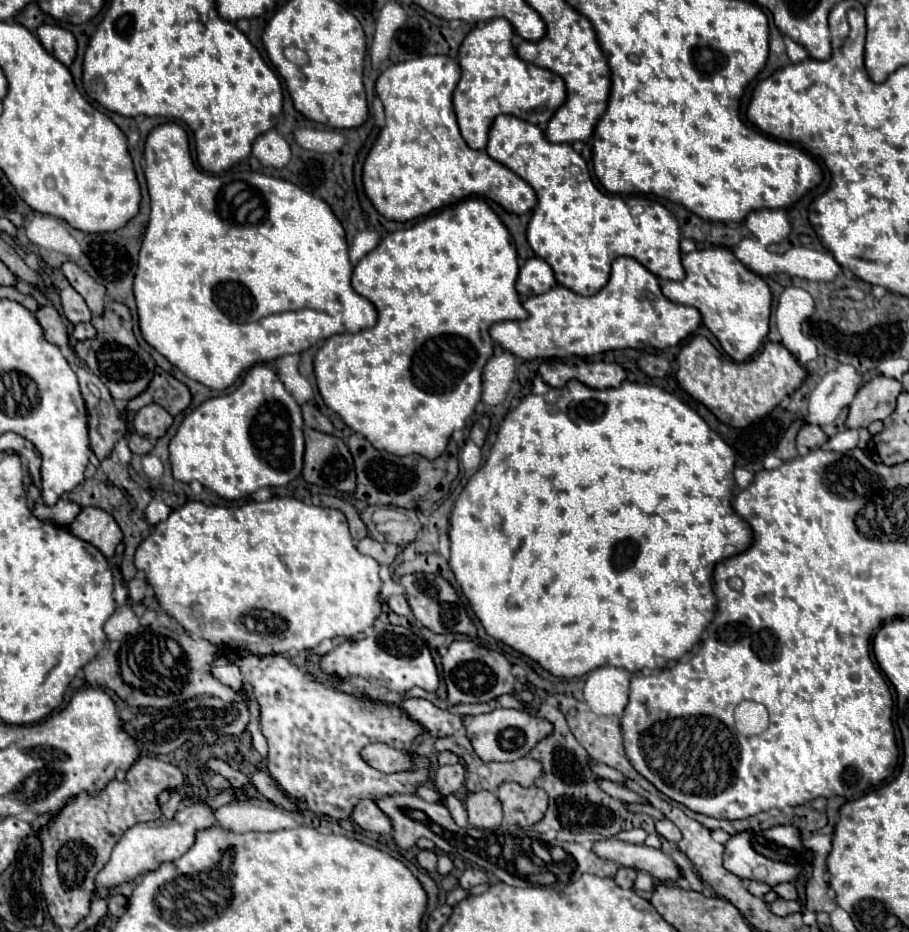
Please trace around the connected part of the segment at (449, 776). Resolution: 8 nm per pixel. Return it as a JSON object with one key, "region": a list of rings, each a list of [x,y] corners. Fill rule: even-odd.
{"region":[[[461,763],[439,767],[437,773],[433,775],[433,781],[443,797],[447,797],[449,793],[455,793],[463,785],[463,779],[465,779],[465,769]]]}

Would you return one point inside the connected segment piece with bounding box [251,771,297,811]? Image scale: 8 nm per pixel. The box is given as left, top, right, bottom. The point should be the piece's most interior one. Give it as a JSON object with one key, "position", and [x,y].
{"position":[263,782]}

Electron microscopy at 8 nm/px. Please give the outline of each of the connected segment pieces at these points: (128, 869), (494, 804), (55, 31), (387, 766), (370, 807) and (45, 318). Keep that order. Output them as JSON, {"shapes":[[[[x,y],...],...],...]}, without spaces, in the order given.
{"shapes":[[[[195,803],[195,805],[181,809],[175,813],[175,817],[171,821],[159,819],[159,821],[149,821],[149,823],[137,823],[119,839],[119,843],[115,845],[115,849],[111,853],[109,863],[99,871],[95,895],[103,897],[109,893],[109,887],[115,887],[123,881],[133,881],[143,873],[155,871],[161,863],[181,857],[193,845],[195,833],[199,829],[211,827],[213,823],[215,823],[215,815],[207,803]]],[[[477,791],[467,797],[469,823],[477,829],[497,829],[503,821],[501,801],[491,791]]],[[[39,25],[37,29],[37,37],[39,41],[45,45],[45,49],[57,57],[63,65],[71,65],[75,55],[77,55],[77,41],[73,37],[73,33],[61,25]]],[[[383,743],[367,745],[361,755],[369,765],[373,765],[375,769],[379,769],[383,773],[405,771],[405,769],[411,767],[411,759],[407,755],[403,755],[401,751],[397,751],[393,747],[387,747]]],[[[363,799],[355,811],[353,811],[353,821],[365,829],[365,831],[371,831],[371,833],[391,833],[393,831],[393,825],[391,825],[391,819],[377,807],[375,801],[369,801],[369,799]]],[[[49,305],[49,307],[41,307],[35,315],[45,331],[45,339],[49,343],[65,349],[69,345],[69,331],[67,331],[67,325],[65,325],[63,317],[59,315],[59,311],[53,305]]]]}

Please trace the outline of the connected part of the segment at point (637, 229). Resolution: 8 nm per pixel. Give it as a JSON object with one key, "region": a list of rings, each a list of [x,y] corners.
{"region":[[[499,115],[485,151],[535,189],[537,207],[527,227],[527,241],[535,255],[551,265],[563,287],[579,295],[595,295],[607,283],[613,259],[621,255],[637,259],[661,279],[685,279],[677,219],[646,196],[601,193],[589,177],[585,159],[569,143],[551,143],[541,127],[513,115]]]}

